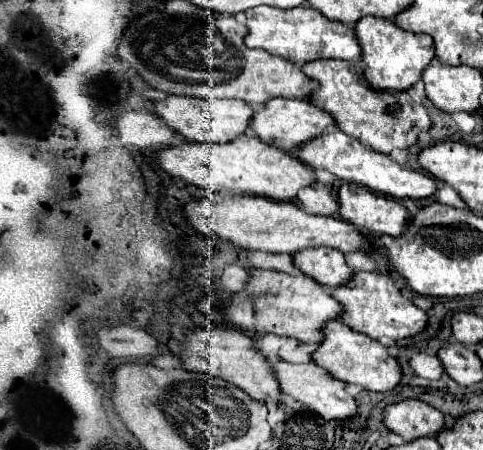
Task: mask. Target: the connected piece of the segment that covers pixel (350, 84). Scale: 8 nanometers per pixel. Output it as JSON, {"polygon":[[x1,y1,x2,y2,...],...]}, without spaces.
{"polygon":[[313,60,301,66,301,70,319,82,319,88,311,94,311,102,333,116,335,126,347,136,373,148,375,152,389,154,395,148,409,148,415,144,419,132,431,128,425,106,415,104,407,92,375,90,361,76,361,62,341,60]]}

